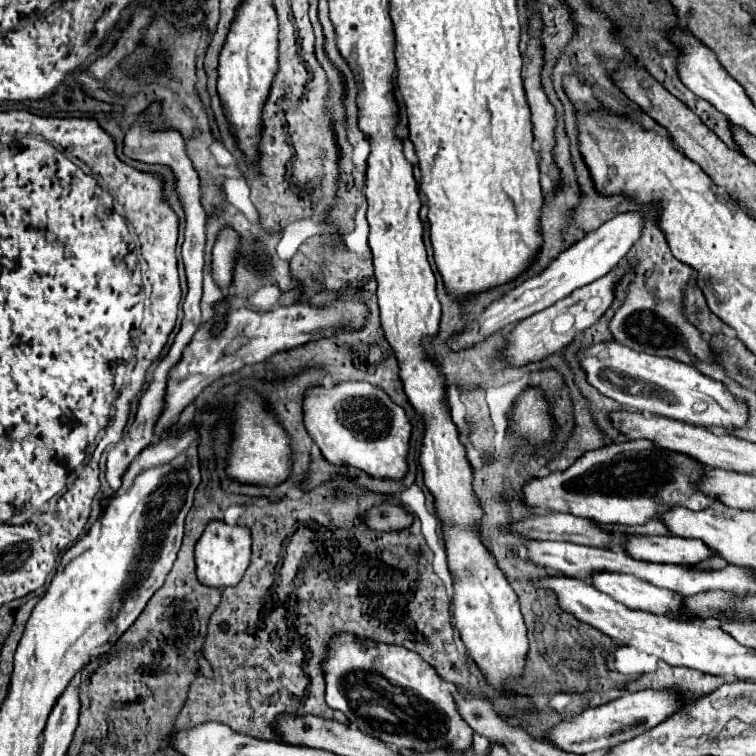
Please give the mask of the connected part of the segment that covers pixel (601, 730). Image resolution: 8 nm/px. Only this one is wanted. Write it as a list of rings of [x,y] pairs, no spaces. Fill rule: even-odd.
[[[637,691],[637,693],[627,693],[615,701],[609,701],[601,707],[595,709],[585,709],[583,713],[575,715],[569,721],[561,721],[555,727],[551,727],[545,733],[545,739],[549,739],[557,749],[563,749],[567,753],[577,753],[577,755],[589,755],[599,749],[609,749],[613,745],[619,745],[623,741],[629,741],[655,725],[663,723],[677,707],[681,705],[679,697],[675,691]]]

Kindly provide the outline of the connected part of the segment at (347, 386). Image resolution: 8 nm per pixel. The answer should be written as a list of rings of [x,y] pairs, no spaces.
[[[367,381],[315,385],[303,395],[303,423],[323,457],[337,467],[355,467],[369,477],[399,481],[409,471],[411,423],[405,409]]]

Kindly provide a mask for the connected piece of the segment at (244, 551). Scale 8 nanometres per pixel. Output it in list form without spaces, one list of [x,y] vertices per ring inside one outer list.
[[[223,521],[209,523],[199,543],[195,545],[195,563],[197,563],[197,579],[207,587],[233,587],[243,577],[245,569],[251,563],[251,533],[239,525],[227,525]]]

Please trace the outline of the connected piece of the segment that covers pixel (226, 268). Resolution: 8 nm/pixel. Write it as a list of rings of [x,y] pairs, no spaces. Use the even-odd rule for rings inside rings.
[[[223,229],[213,247],[213,263],[211,263],[213,279],[221,289],[227,289],[231,285],[231,271],[235,265],[237,247],[239,247],[237,233],[233,229]]]

